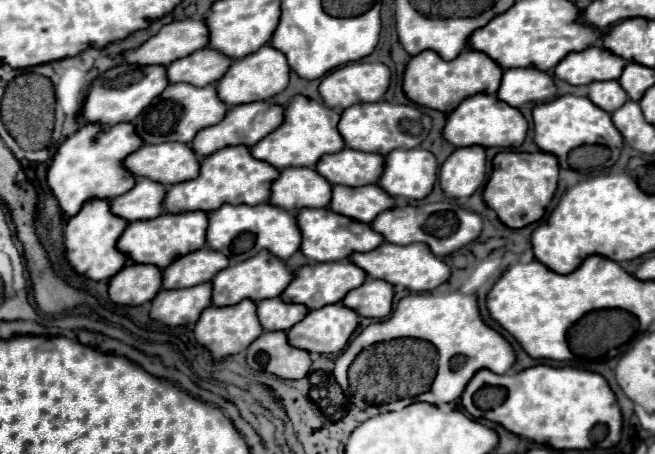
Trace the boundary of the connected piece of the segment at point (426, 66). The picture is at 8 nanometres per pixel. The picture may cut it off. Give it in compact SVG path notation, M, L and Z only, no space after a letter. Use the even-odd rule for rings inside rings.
M427 50L413 56L403 74L403 92L407 98L419 106L433 108L439 112L453 112L457 104L475 94L495 94L501 82L503 70L483 52L477 50L463 50L455 60L445 62L435 52Z

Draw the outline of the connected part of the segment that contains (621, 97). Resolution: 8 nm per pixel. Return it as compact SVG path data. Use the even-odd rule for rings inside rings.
M617 80L597 82L597 84L589 84L589 100L597 104L601 110L611 114L627 102L627 92L621 88Z

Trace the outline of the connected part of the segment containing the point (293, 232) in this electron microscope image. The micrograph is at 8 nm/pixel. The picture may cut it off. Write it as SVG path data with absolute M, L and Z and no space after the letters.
M223 204L221 208L209 212L207 246L231 258L231 264L245 262L257 256L261 250L267 250L281 260L287 260L299 250L299 244L301 244L301 232L297 228L295 216L271 204L257 204L257 206Z

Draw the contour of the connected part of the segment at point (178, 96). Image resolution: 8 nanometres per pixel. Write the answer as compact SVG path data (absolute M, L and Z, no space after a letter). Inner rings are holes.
M169 84L155 100L149 108L145 108L135 120L135 132L137 136L145 142L145 144L161 144L161 142L185 142L189 144L193 140L193 136L207 126L217 124L227 112L227 106L217 98L215 86L191 86L191 84Z

